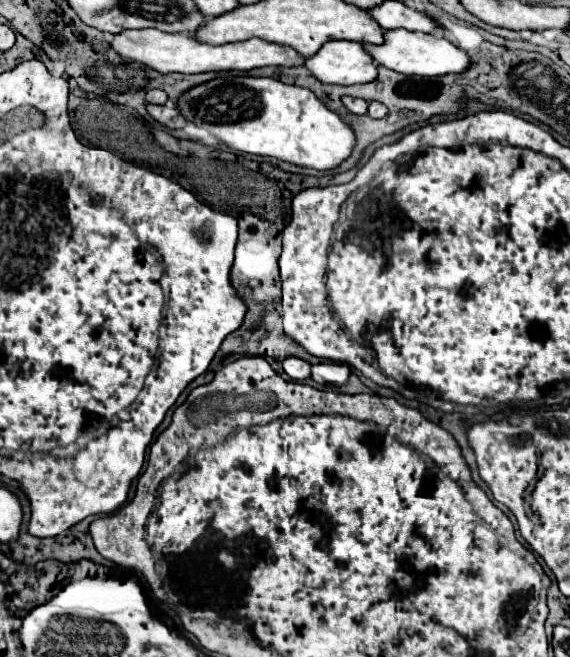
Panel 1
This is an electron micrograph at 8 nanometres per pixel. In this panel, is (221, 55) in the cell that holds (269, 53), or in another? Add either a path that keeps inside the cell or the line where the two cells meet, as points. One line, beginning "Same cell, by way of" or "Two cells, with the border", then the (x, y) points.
Same cell, by way of (245, 54)

